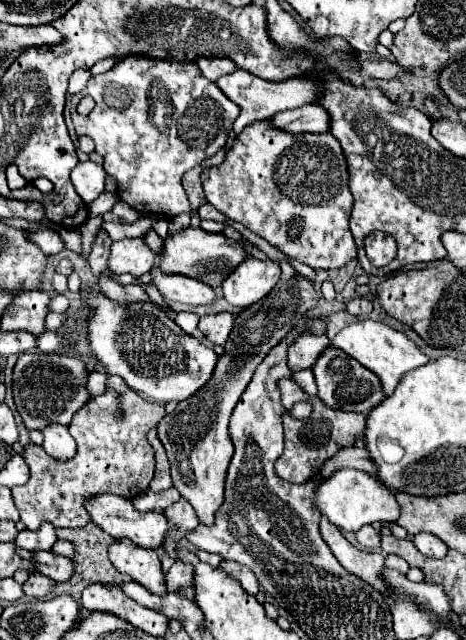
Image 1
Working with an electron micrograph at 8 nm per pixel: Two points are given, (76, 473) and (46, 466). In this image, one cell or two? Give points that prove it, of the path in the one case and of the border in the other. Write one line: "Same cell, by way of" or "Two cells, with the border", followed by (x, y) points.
Same cell, by way of (61, 471)

